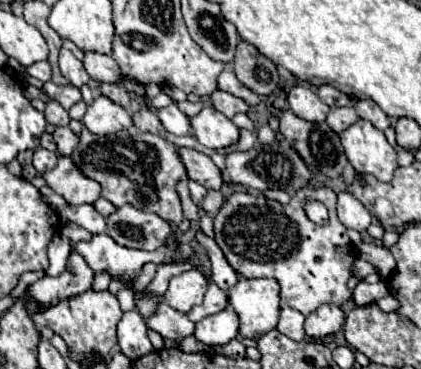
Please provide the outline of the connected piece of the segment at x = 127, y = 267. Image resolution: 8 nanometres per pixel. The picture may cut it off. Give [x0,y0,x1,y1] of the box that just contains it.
[75,233,193,279]

